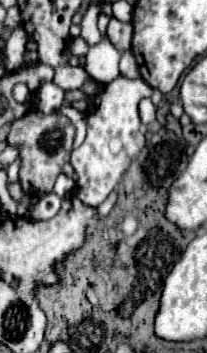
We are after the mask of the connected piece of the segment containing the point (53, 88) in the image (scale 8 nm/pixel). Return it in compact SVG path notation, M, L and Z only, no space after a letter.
M46 82L39 88L38 103L37 92L34 97L34 104L36 108L42 113L49 114L59 110L65 91L59 88L54 82Z

